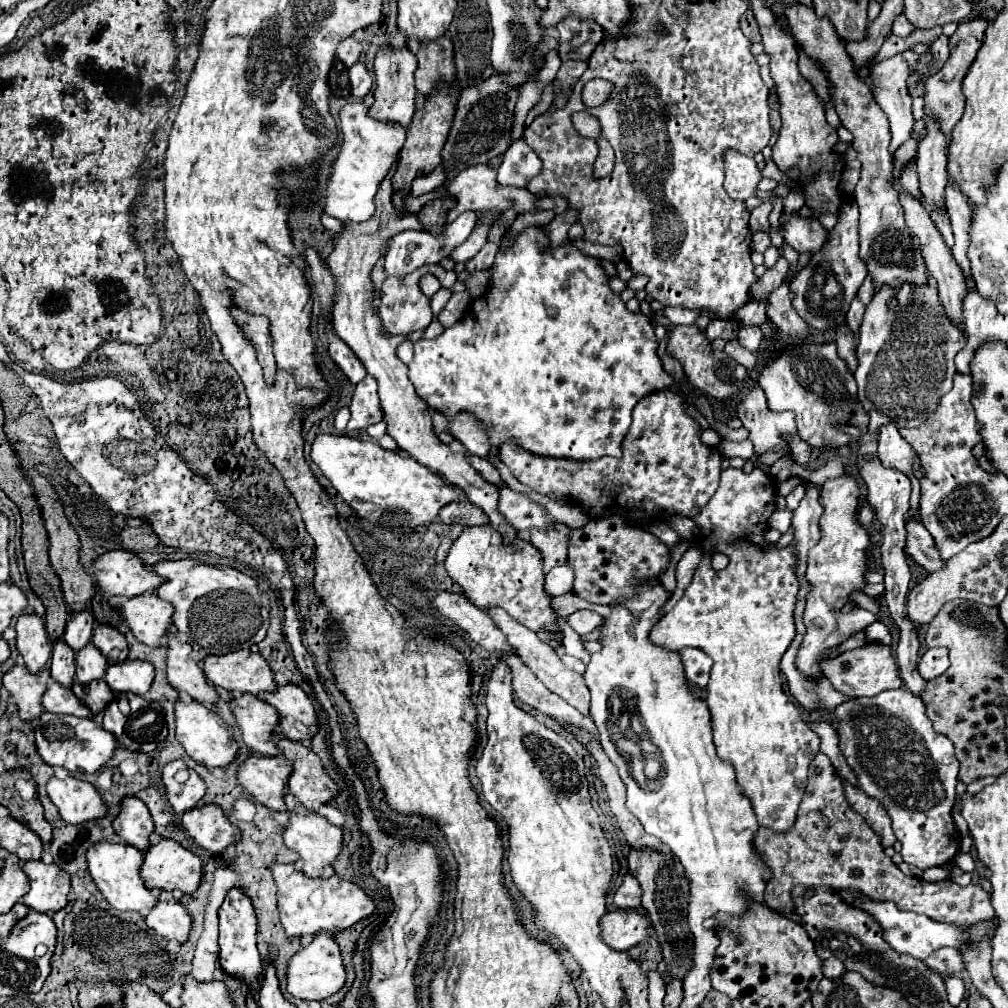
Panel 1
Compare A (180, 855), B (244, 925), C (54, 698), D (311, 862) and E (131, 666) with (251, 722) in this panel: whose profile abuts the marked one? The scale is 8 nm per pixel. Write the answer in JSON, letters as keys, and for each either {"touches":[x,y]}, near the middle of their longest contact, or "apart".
{"A":"apart","B":"apart","C":"apart","D":"apart","E":"apart"}

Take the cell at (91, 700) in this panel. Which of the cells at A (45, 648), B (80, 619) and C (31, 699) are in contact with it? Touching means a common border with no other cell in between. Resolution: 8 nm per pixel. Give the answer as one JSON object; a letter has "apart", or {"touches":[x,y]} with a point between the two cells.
{"A":"apart","B":"apart","C":"apart"}

